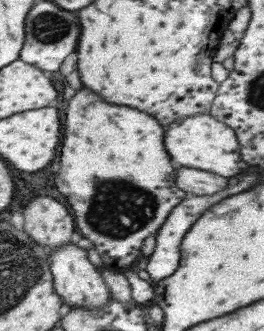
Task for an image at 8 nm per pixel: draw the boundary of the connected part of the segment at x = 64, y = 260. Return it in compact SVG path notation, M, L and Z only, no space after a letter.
M68 241L66 245L49 252L49 269L52 276L54 293L62 299L62 303L70 307L84 307L84 309L98 309L108 303L111 295L101 276L101 271L92 266L86 251Z

